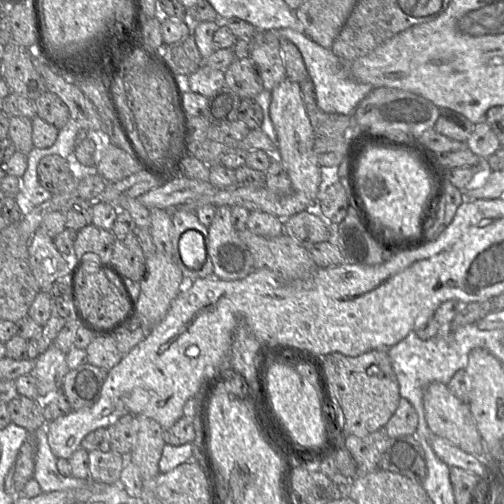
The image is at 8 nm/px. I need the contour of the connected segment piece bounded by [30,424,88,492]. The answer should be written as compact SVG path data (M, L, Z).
M46 424L30 434L33 434L36 443L33 478L38 482L42 492L82 488L87 485L88 479L67 477L59 473L57 458L48 445Z

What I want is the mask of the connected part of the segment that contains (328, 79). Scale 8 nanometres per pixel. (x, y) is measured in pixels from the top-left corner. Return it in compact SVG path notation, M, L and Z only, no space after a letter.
M290 28L268 30L266 33L277 35L279 40L286 38L298 48L314 84L317 105L322 111L352 115L359 102L374 89L371 84L353 79L349 75L349 63L337 57L331 49L324 48L311 40L305 33L299 33Z

